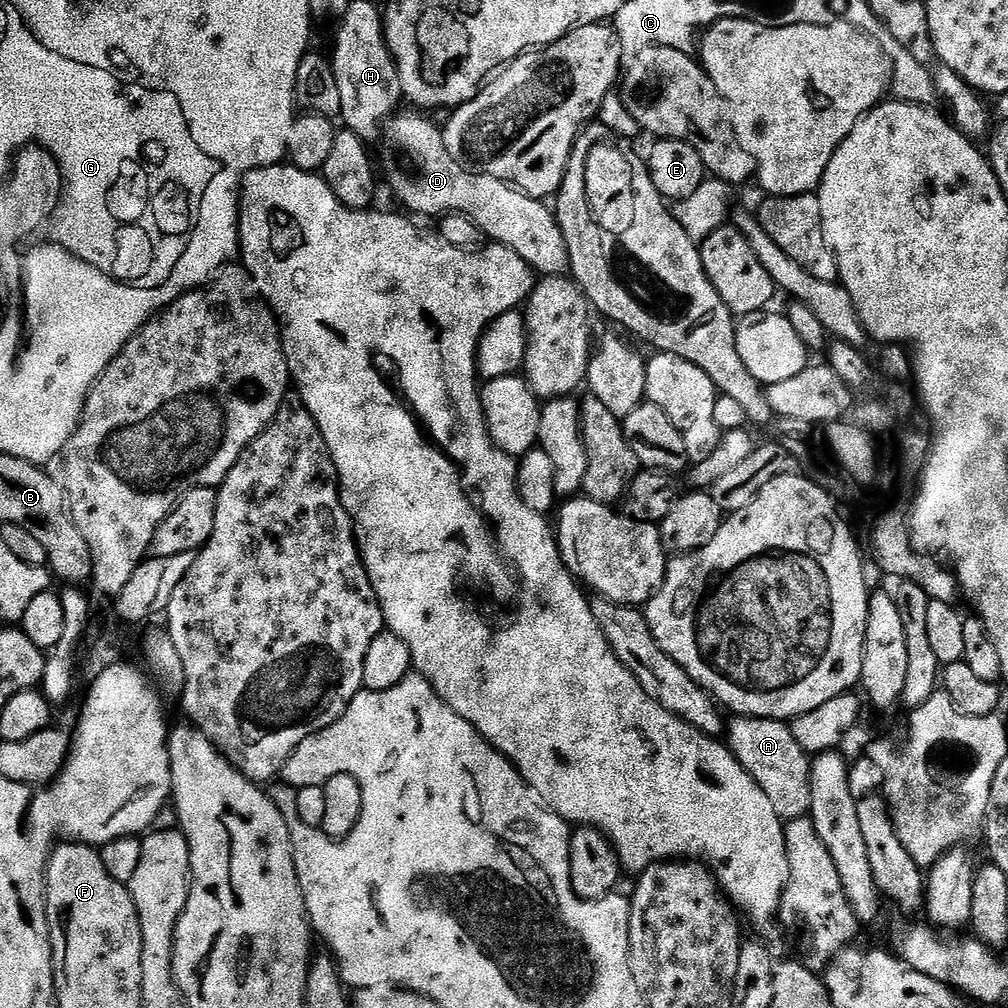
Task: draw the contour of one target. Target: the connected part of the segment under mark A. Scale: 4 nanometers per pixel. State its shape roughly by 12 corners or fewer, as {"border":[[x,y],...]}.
{"border":[[736,716],[726,743],[785,822],[810,813],[812,765],[782,720]]}

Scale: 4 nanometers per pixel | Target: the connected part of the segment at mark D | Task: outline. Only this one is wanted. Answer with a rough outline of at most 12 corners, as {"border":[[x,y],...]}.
{"border":[[397,111],[382,176],[407,211],[469,216],[541,277],[565,275],[553,209],[450,158],[441,125]]}

